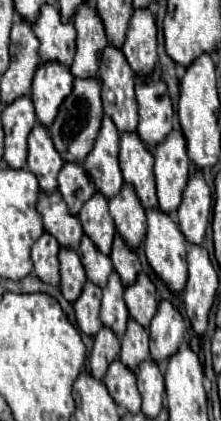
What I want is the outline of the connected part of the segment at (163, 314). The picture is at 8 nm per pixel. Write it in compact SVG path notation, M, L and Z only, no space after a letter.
M161 301L157 315L151 321L149 337L151 359L155 363L163 363L181 347L185 339L185 321L169 301Z

